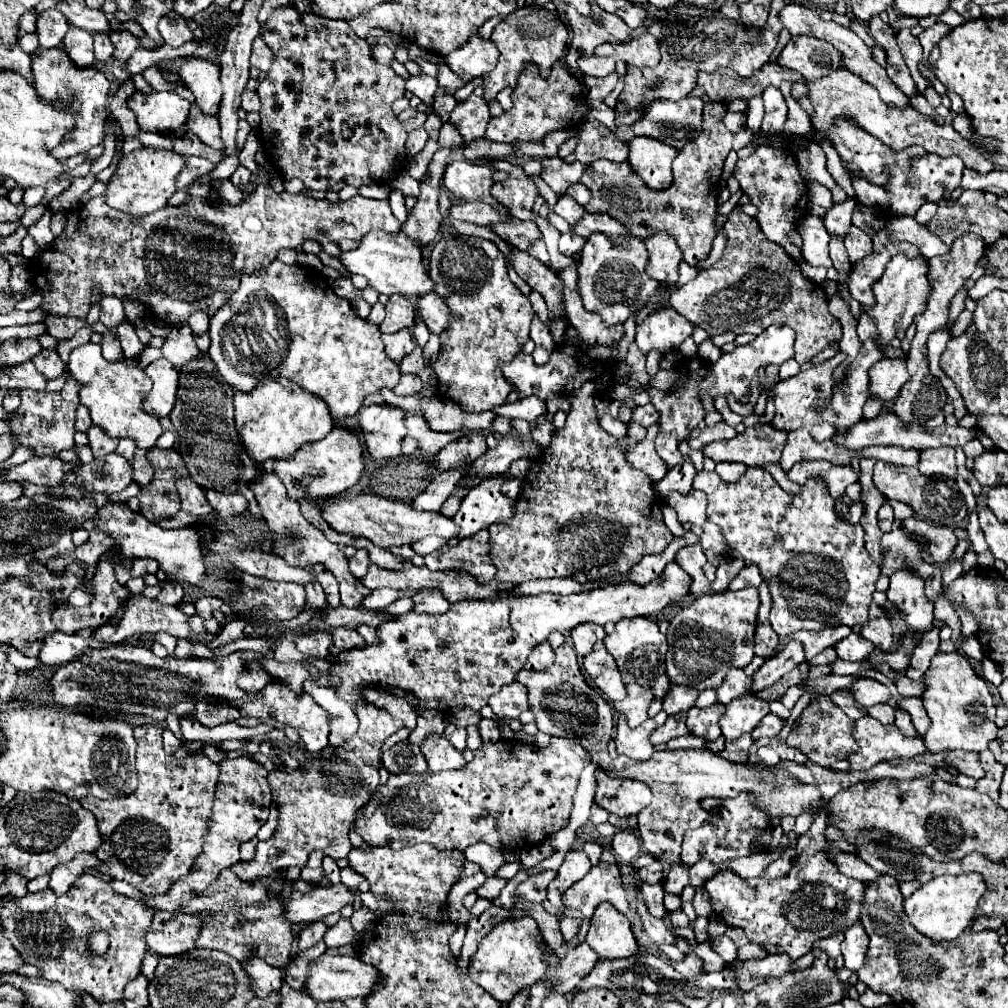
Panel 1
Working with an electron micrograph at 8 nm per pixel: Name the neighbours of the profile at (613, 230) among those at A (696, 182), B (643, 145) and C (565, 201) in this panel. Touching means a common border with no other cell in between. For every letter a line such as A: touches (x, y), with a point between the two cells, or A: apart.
A: touches (613, 217)
B: apart
C: touches (580, 220)

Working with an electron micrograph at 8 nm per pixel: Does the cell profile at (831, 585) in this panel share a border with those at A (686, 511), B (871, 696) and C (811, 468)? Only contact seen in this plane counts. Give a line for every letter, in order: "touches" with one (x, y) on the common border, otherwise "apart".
A: touches (706, 500)
B: apart
C: touches (823, 483)

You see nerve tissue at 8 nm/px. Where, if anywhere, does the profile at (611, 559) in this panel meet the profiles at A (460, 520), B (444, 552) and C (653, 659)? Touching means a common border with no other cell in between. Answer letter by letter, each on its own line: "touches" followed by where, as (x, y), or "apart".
A: touches (506, 519)
B: touches (489, 553)
C: apart

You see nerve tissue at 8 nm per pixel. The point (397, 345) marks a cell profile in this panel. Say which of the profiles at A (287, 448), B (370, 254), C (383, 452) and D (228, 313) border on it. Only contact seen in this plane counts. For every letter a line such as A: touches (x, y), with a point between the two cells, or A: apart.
A: apart
B: apart
C: apart
D: touches (386, 351)

